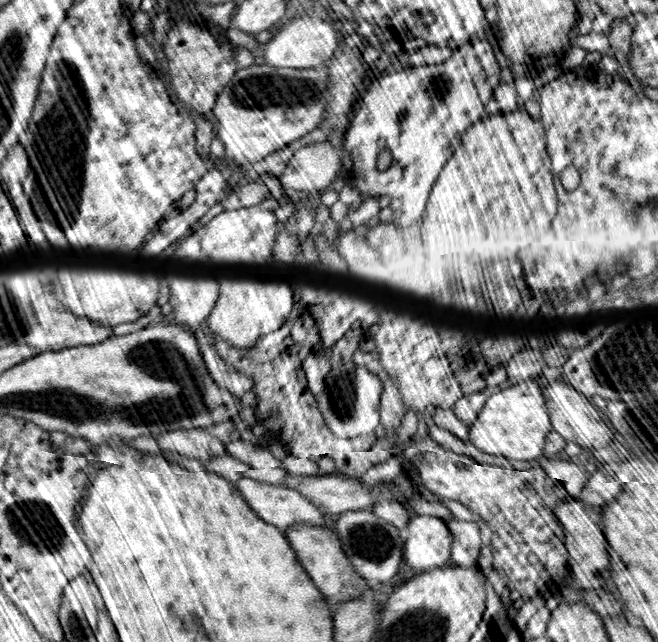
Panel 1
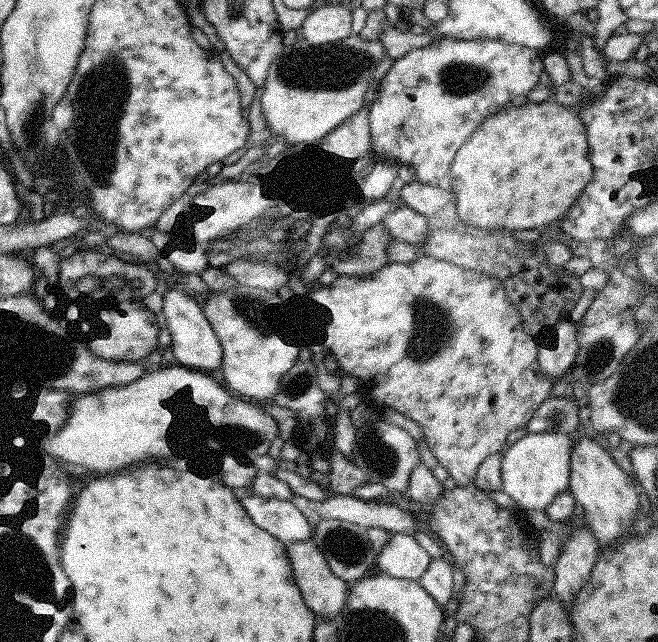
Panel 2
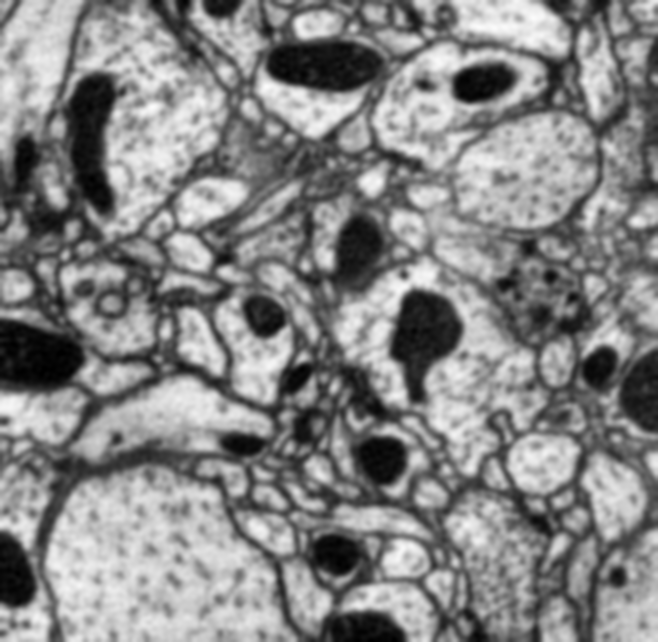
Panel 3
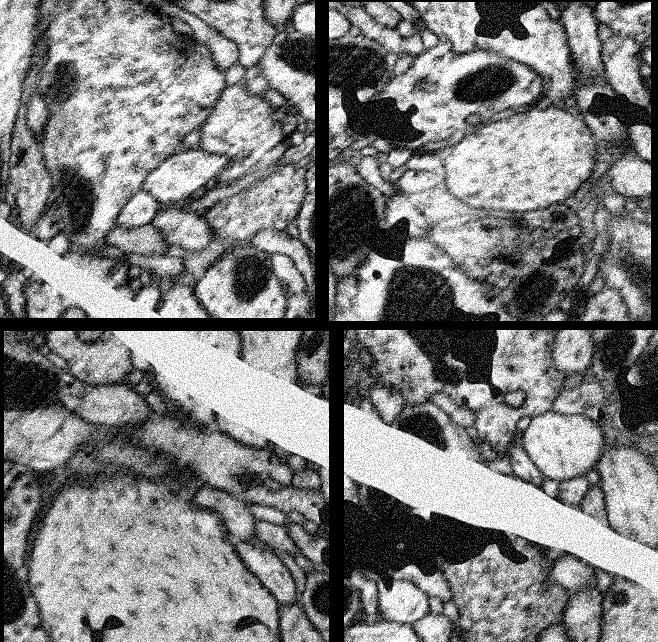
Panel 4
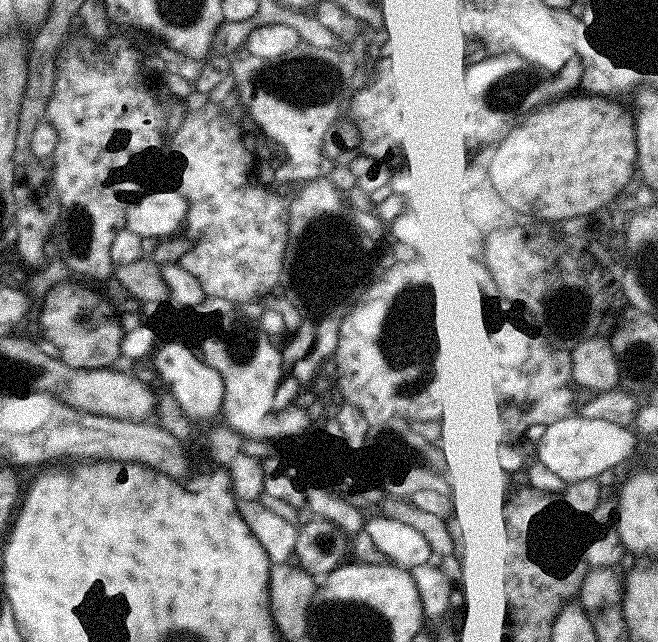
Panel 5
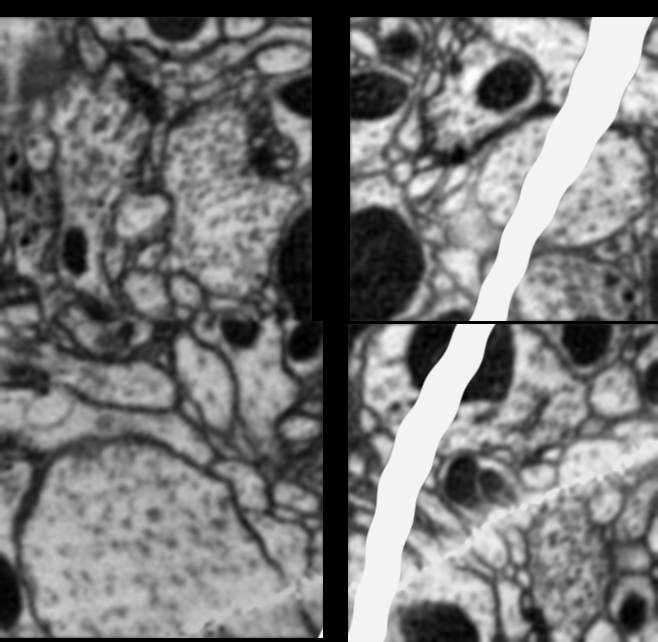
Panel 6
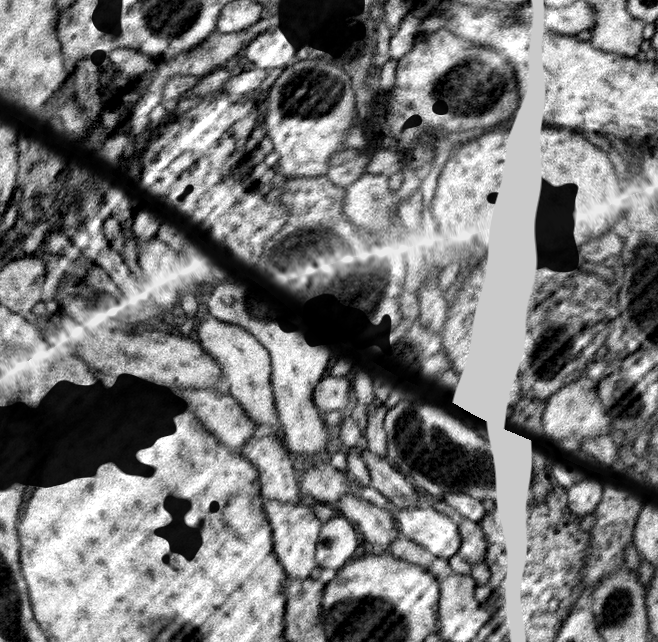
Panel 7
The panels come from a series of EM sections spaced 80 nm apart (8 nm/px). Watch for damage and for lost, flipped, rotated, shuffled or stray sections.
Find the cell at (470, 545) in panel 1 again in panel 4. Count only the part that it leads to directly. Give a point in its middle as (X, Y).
(436, 630)

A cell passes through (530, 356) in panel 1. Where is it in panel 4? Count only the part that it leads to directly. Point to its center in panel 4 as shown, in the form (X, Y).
(588, 400)

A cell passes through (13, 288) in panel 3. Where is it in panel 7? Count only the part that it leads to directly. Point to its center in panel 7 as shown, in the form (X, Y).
(18, 286)

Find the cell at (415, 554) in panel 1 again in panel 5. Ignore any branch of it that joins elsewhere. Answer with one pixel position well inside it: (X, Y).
(406, 546)

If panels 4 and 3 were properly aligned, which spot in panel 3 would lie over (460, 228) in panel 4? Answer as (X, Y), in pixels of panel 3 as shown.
(472, 250)

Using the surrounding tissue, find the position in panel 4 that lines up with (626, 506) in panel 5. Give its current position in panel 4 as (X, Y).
(614, 507)

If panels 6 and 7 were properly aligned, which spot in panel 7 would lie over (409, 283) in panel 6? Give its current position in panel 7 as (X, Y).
(367, 300)

